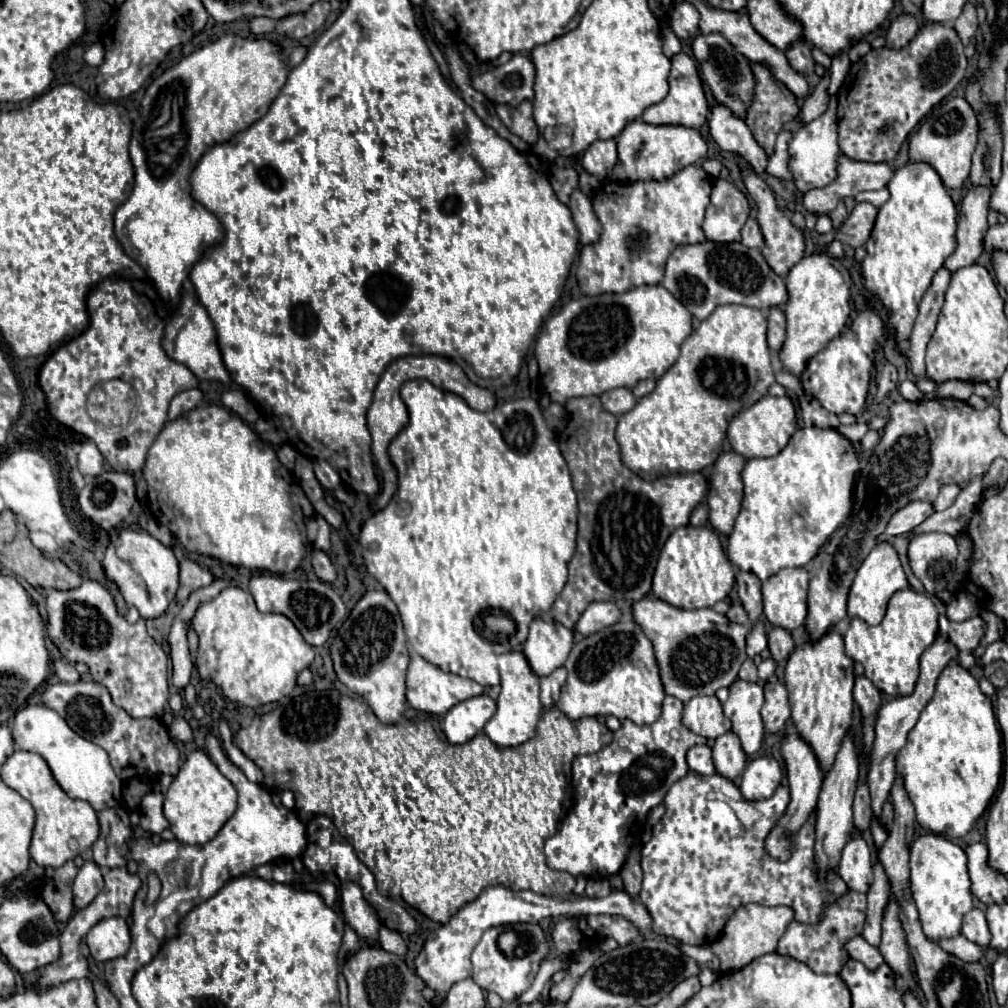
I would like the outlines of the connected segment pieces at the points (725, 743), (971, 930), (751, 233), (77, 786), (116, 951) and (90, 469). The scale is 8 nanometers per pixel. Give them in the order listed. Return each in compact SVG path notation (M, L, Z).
M734 731L724 733L716 739L716 745L712 747L712 759L716 765L716 771L732 781L738 781L740 773L746 767L746 753L740 745L740 739Z
M972 909L970 913L966 913L966 917L962 921L962 935L980 947L990 945L990 929L988 929L986 917L980 909Z
M748 219L746 225L742 227L742 245L756 247L756 249L760 249L764 245L764 237L760 233L760 227L758 227L756 219Z
M28 705L26 709L18 711L12 723L12 737L16 743L16 749L32 751L44 757L48 763L54 779L58 785L74 799L88 801L96 811L116 807L122 799L122 781L116 777L108 753L94 745L92 741L86 741L78 733L74 733L66 721L54 709L48 709L46 705Z
M108 917L98 921L86 937L90 955L96 963L104 963L126 955L130 947L128 923L122 917Z
M84 441L78 453L78 469L82 475L98 475L104 469L104 457L94 441Z

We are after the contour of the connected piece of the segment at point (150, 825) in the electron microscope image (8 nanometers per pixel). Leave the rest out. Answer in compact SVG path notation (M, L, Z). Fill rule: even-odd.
M150 791L142 797L140 803L140 827L148 833L162 833L164 829L168 829L168 821L162 813L162 803L164 803L164 795L158 791Z

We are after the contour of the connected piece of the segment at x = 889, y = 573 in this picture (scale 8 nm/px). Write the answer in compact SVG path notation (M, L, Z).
M886 541L878 543L868 553L868 557L864 559L862 567L858 569L858 573L854 577L854 583L852 583L850 595L848 595L848 615L864 619L868 625L878 625L884 619L884 615L886 615L888 599L896 591L906 589L906 587L908 587L908 579L904 575L904 569L902 569L902 563L898 559L896 549L890 543L886 543Z

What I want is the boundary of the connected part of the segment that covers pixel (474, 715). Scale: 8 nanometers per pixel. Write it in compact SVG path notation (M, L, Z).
M478 695L454 705L444 717L444 735L450 743L466 743L480 733L494 715L496 701L490 695Z

